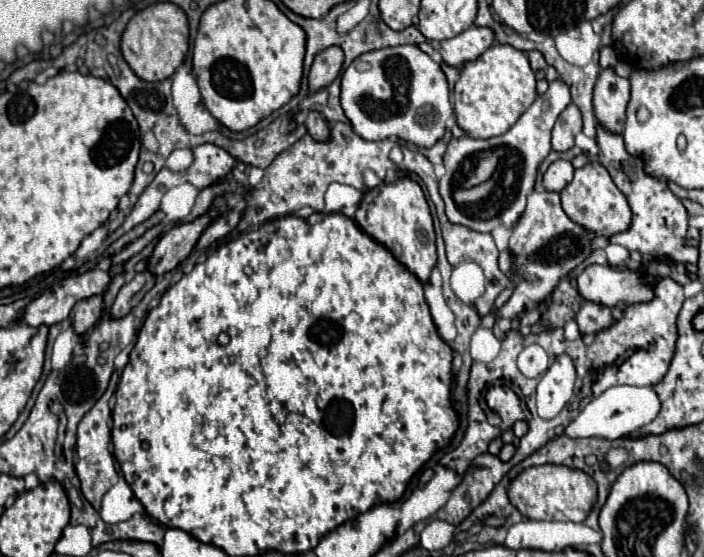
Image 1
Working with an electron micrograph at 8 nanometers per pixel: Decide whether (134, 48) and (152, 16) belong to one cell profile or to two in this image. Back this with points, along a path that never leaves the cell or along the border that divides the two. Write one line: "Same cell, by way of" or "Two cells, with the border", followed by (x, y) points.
Same cell, by way of (134, 45)

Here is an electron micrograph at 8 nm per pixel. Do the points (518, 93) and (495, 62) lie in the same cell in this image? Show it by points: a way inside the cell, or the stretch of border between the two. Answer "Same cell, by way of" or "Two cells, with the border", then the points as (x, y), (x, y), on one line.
Same cell, by way of (505, 78)

